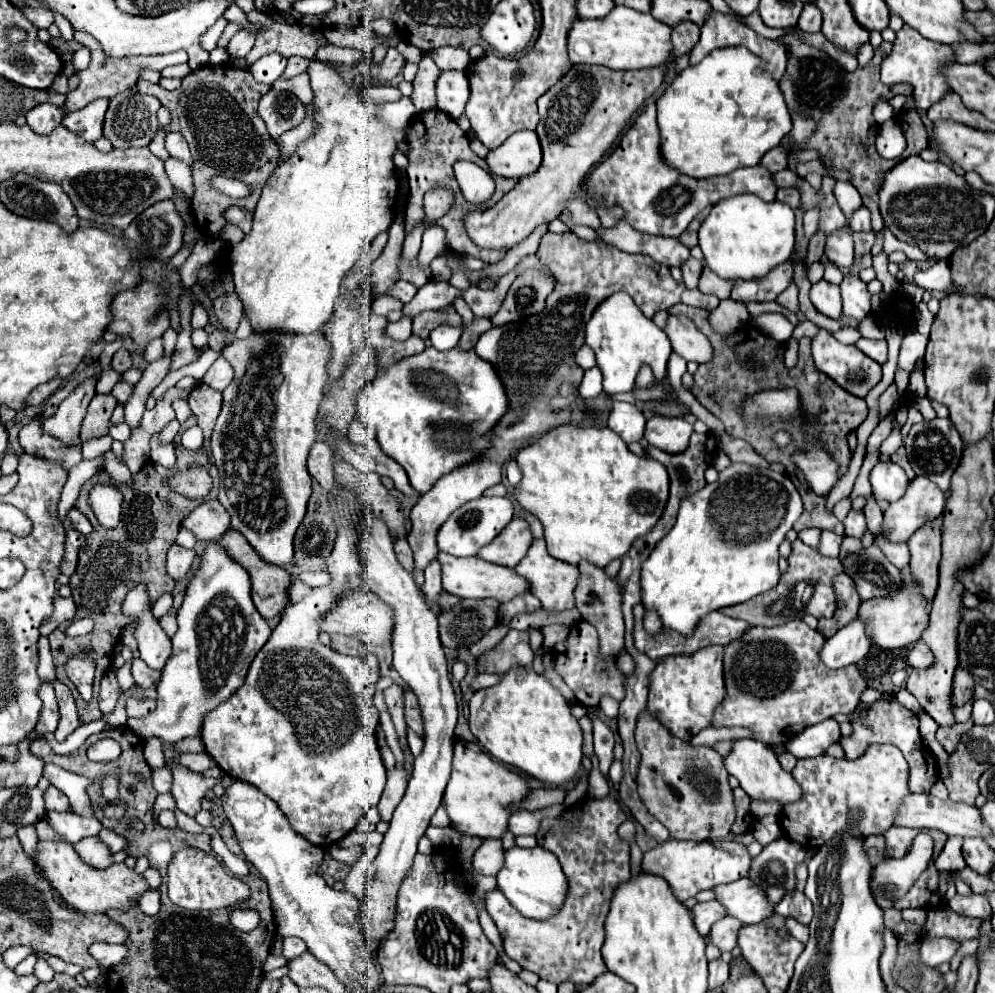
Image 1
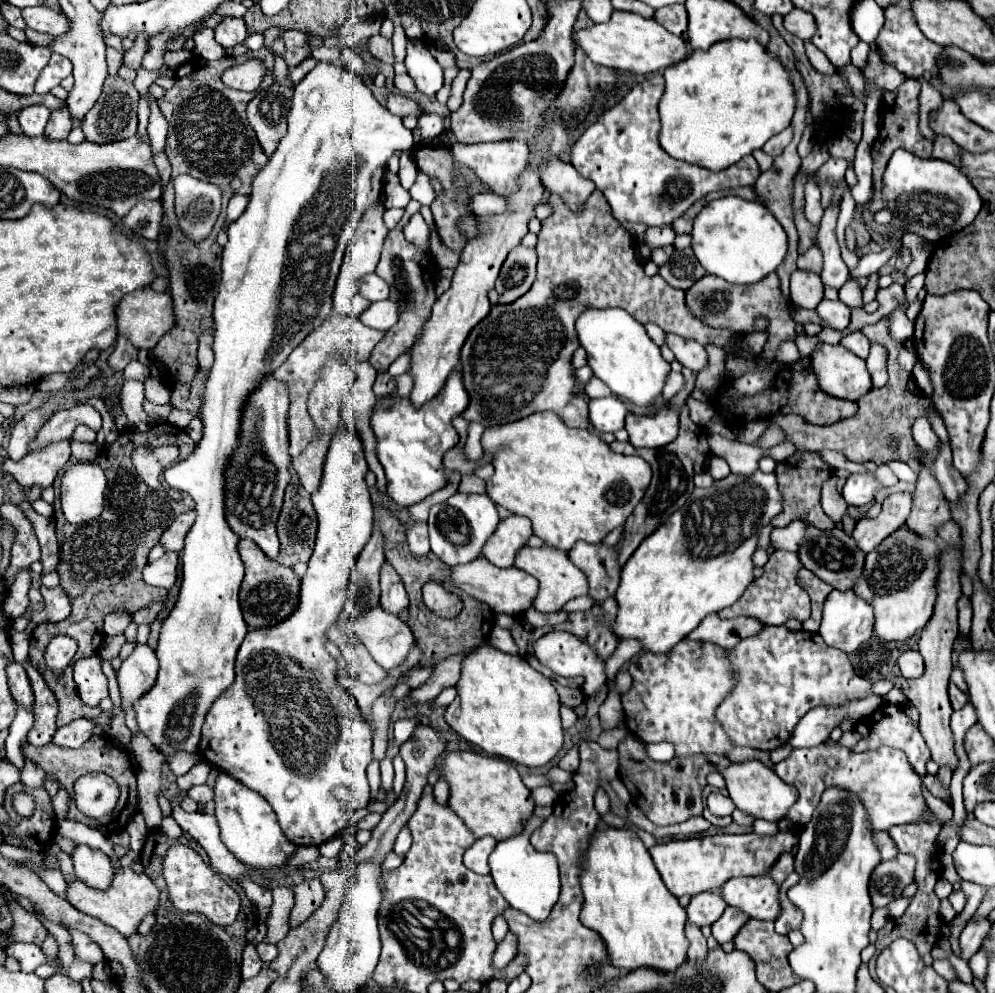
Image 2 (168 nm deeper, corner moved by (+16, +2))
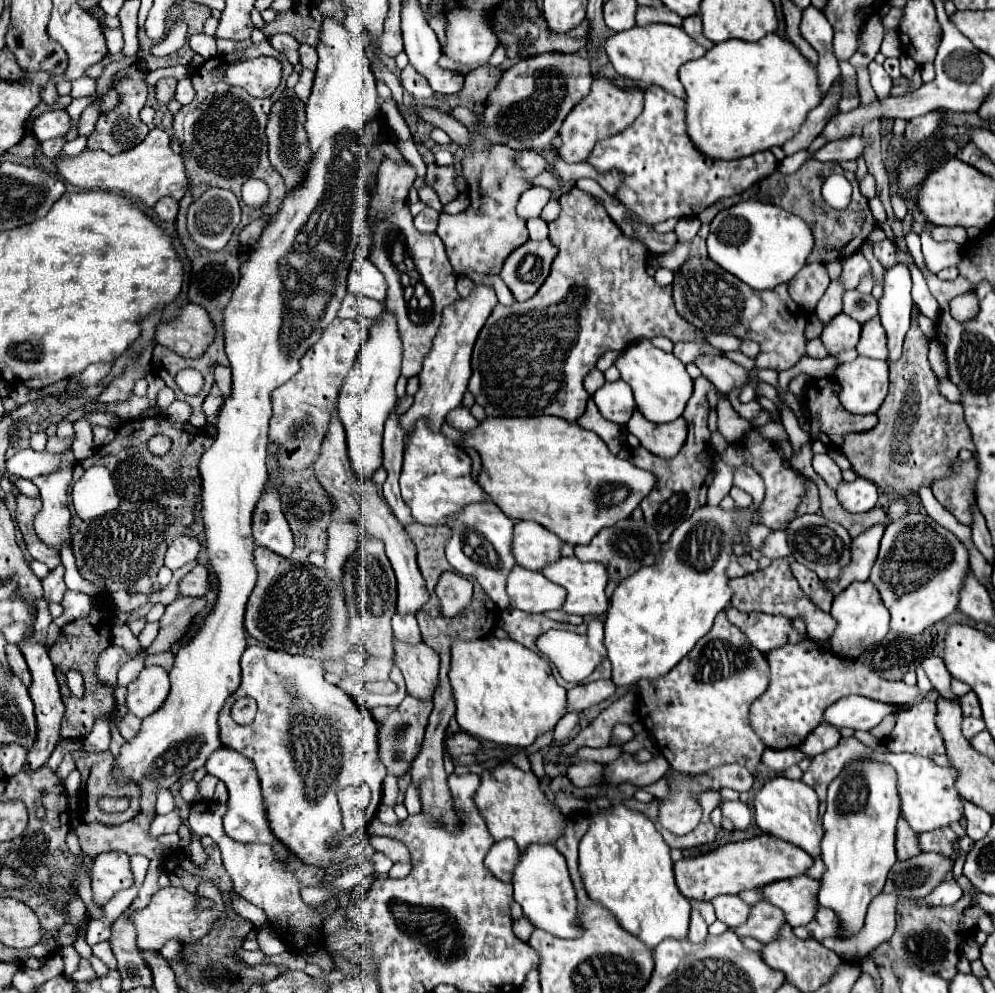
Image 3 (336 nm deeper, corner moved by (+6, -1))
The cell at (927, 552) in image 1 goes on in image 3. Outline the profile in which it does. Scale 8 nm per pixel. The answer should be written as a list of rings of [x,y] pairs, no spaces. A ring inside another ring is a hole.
[[[972,457],[966,463],[956,463],[950,479],[934,481],[932,491],[934,497],[962,523],[972,525],[972,505],[976,501],[976,485],[978,479],[978,459]]]

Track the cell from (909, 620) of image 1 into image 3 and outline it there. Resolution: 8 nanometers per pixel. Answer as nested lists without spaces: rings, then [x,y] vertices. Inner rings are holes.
[[[910,511],[910,515],[892,521],[886,527],[870,581],[878,587],[882,601],[892,615],[890,629],[894,633],[918,635],[926,627],[946,619],[958,607],[968,571],[968,549],[958,537],[938,525],[932,517]]]

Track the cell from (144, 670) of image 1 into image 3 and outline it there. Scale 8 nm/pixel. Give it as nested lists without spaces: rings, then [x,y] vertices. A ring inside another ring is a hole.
[[[146,623],[146,627],[142,629],[142,633],[138,635],[138,639],[140,639],[140,645],[146,649],[152,641],[154,641],[154,637],[158,635],[158,623]]]

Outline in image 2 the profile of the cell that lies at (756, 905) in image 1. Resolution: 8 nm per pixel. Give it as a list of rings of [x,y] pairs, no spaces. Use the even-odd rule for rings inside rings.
[[[766,876],[730,878],[720,886],[720,898],[734,908],[740,908],[748,918],[774,920],[780,912],[778,886]]]

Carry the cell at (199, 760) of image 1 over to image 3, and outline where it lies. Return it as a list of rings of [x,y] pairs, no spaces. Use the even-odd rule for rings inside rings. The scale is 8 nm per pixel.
[[[202,767],[202,769],[198,769],[198,771],[192,775],[192,779],[188,779],[188,781],[182,785],[180,795],[182,795],[182,799],[184,799],[186,803],[194,803],[194,801],[196,801],[196,795],[198,795],[198,783],[202,781],[204,775],[206,775],[206,771],[204,771],[204,767]]]

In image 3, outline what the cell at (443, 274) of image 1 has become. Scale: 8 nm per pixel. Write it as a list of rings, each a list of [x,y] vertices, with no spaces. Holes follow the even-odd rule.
[[[426,207],[422,213],[418,213],[418,215],[414,217],[414,225],[416,225],[418,231],[422,231],[422,233],[434,233],[434,231],[436,231],[436,225],[438,225],[438,211]]]

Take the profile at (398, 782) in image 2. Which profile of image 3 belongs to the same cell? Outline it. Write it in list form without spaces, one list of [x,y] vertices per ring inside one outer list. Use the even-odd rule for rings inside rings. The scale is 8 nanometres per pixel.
[[[408,787],[404,805],[406,805],[406,809],[408,809],[408,815],[414,815],[414,813],[418,815],[418,813],[420,813],[420,799],[418,799],[418,789],[416,789],[416,787]]]

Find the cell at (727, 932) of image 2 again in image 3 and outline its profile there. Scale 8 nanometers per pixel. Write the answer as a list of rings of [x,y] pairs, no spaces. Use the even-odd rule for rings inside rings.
[[[760,901],[752,907],[750,919],[742,923],[742,927],[736,927],[734,933],[740,935],[740,939],[754,937],[760,943],[770,943],[778,937],[782,923],[786,923],[786,917],[782,915],[782,911],[766,901]]]

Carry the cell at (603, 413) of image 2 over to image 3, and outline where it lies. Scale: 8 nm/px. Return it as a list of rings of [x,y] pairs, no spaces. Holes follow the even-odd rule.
[[[622,379],[612,381],[612,383],[604,383],[594,393],[594,401],[596,401],[602,417],[608,421],[614,421],[618,425],[624,425],[636,409],[632,389]]]

